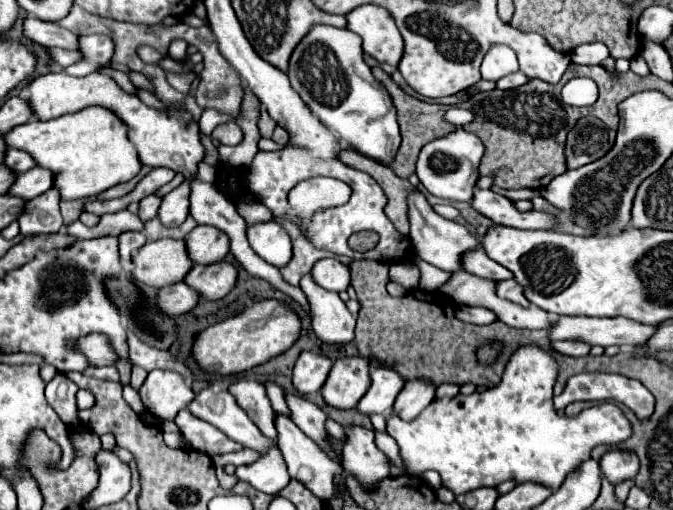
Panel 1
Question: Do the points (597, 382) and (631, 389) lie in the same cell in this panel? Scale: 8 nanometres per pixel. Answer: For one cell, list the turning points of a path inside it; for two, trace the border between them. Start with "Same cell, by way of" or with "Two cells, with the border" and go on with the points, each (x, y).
Same cell, by way of (617, 383)

